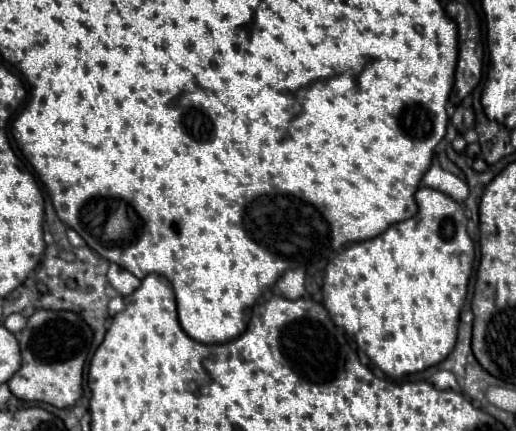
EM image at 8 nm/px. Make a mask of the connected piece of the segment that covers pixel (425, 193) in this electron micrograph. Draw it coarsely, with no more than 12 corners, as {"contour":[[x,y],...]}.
{"contour":[[463,205],[345,247],[323,305],[393,379],[453,351],[475,261]]}

